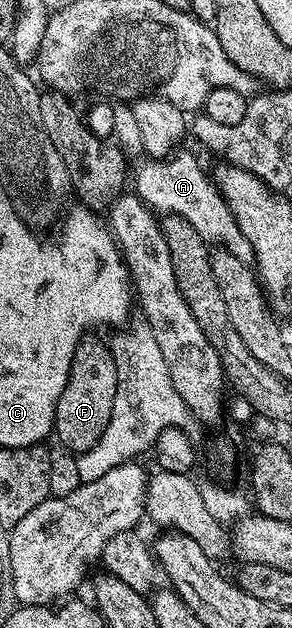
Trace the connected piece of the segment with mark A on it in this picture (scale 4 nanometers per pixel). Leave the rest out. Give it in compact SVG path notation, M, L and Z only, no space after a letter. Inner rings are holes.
M177 151L169 157L145 159L134 172L135 195L153 211L180 216L190 222L205 244L221 245L226 235L226 205L211 177L190 152Z

